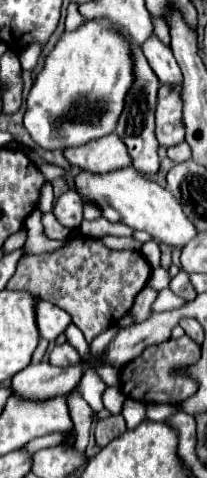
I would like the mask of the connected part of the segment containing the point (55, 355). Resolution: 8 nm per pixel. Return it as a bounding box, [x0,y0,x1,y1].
[50,343,80,367]

